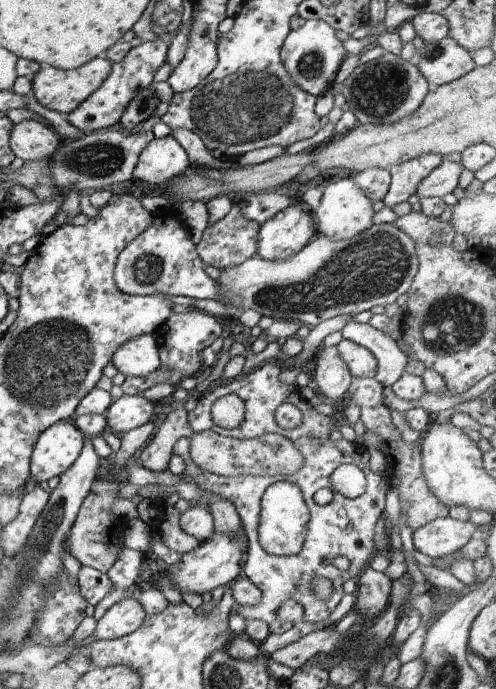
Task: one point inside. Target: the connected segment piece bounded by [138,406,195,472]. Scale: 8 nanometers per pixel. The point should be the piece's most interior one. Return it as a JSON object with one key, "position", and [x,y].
{"position":[156,457]}

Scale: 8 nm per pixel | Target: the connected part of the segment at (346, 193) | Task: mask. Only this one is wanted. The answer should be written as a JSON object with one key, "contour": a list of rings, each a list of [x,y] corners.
{"contour":[[[352,177],[325,185],[322,191],[324,194],[320,206],[312,212],[316,236],[323,235],[330,241],[340,241],[356,237],[356,234],[373,226],[372,217],[376,213],[373,203],[364,195],[363,189],[353,182]]]}

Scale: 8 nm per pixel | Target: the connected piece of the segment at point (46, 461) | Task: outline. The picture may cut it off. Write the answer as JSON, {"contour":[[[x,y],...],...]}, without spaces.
{"contour":[[[73,419],[56,422],[47,430],[44,430],[40,434],[31,455],[29,468],[32,483],[38,485],[42,482],[48,482],[52,478],[60,477],[64,472],[67,472],[68,468],[74,465],[74,462],[82,453],[85,440],[85,435],[75,426]]]}

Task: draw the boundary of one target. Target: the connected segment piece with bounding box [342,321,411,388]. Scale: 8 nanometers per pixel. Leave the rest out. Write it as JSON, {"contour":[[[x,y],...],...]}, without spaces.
{"contour":[[[351,321],[342,328],[342,337],[354,340],[355,344],[373,353],[377,361],[375,378],[383,388],[392,387],[406,373],[406,365],[411,358],[406,357],[397,342],[382,330],[373,328],[369,323],[358,324]]]}

